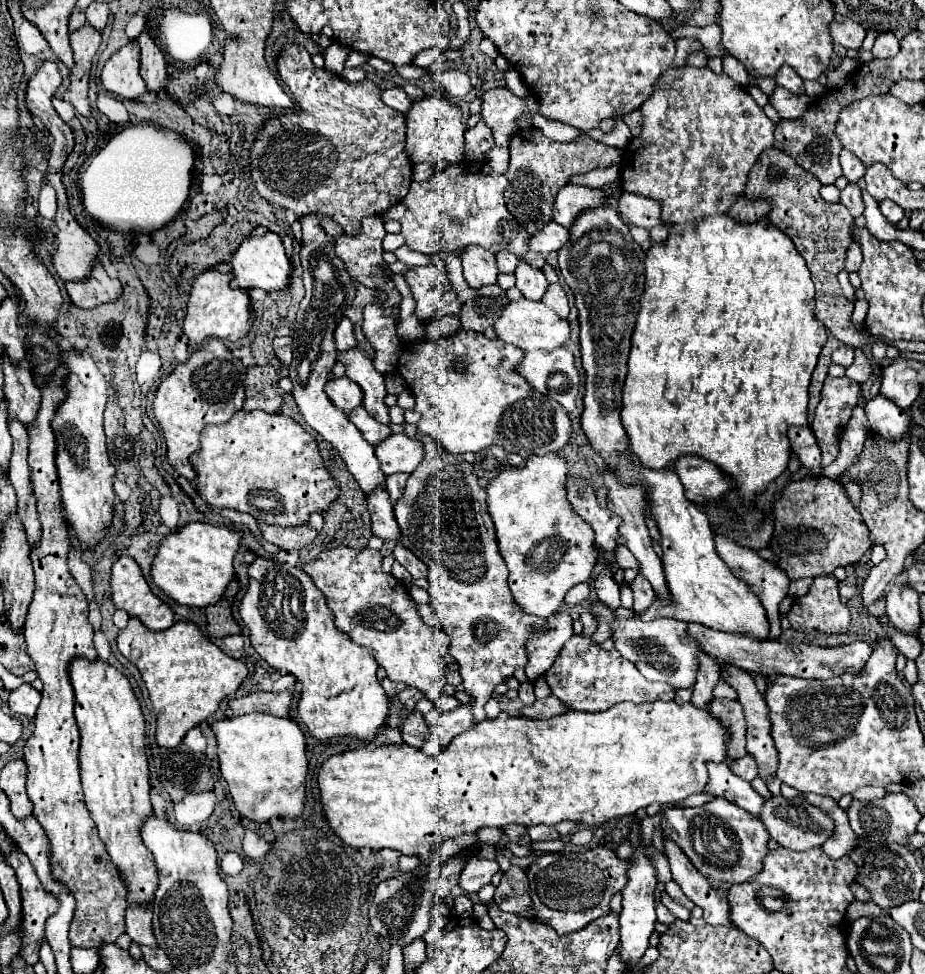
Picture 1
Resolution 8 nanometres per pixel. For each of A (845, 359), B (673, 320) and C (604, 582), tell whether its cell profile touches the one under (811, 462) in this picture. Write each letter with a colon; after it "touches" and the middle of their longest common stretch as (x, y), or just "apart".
A: apart
B: touches (788, 435)
C: apart

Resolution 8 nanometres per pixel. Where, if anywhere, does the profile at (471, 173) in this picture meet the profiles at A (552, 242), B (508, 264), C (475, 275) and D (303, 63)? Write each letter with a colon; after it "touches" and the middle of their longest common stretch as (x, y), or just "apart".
A: touches (528, 245)
B: touches (509, 252)
C: touches (479, 246)
D: touches (407, 191)

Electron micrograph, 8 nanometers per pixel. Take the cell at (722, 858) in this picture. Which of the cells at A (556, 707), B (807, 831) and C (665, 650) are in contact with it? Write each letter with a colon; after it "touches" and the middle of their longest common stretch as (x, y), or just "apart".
A: apart
B: touches (764, 827)
C: apart

